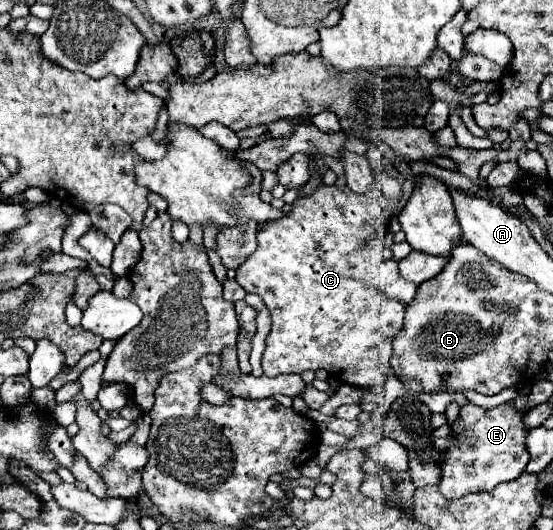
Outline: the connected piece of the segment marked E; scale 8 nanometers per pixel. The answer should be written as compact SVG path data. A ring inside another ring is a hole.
M473 403L461 407L457 421L451 425L453 445L445 453L445 469L441 477L441 493L447 499L459 499L469 493L493 491L503 481L513 481L519 477L529 461L529 453L525 449L525 433L527 429L521 423L521 413L511 407L511 403L503 403L493 409L483 409Z

